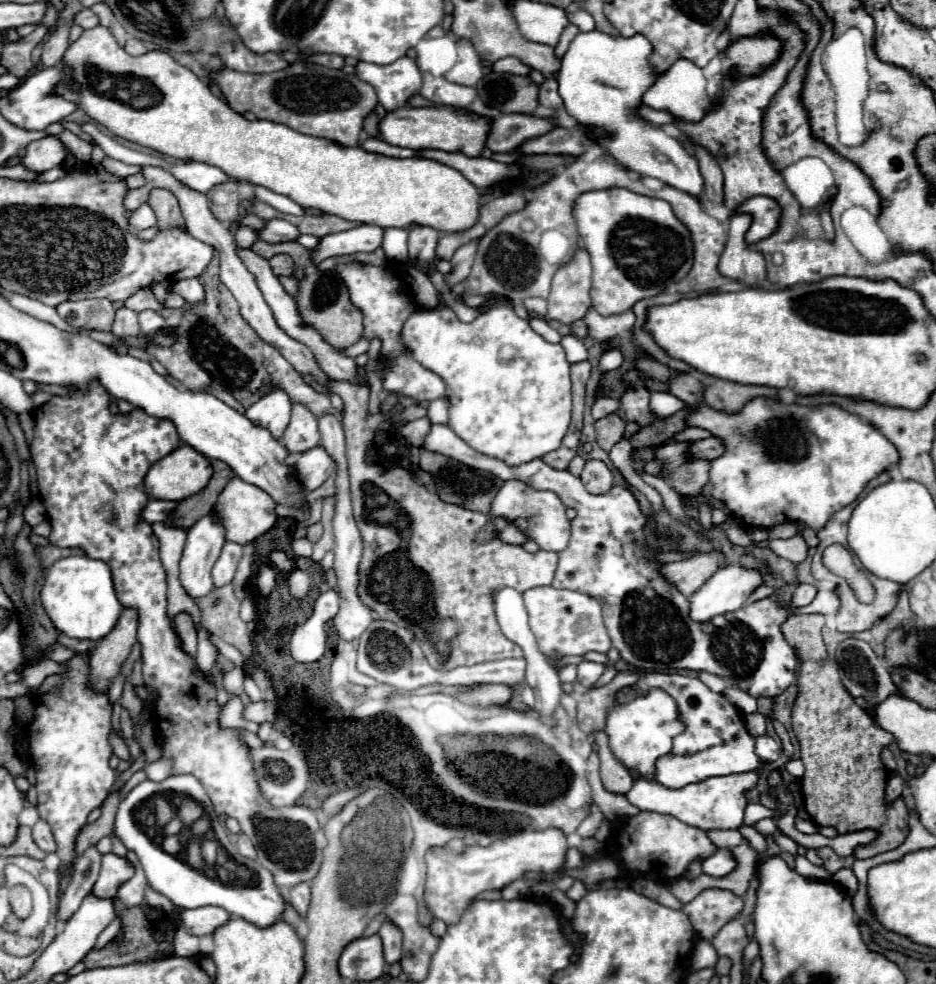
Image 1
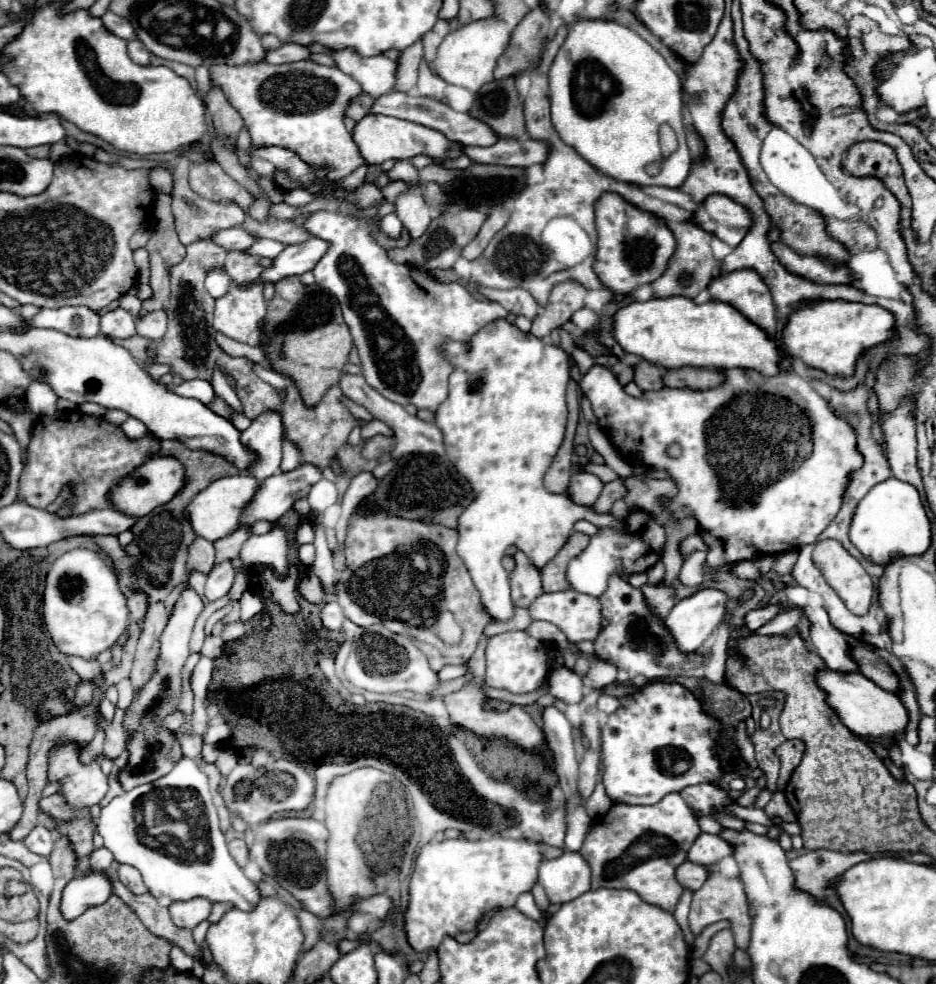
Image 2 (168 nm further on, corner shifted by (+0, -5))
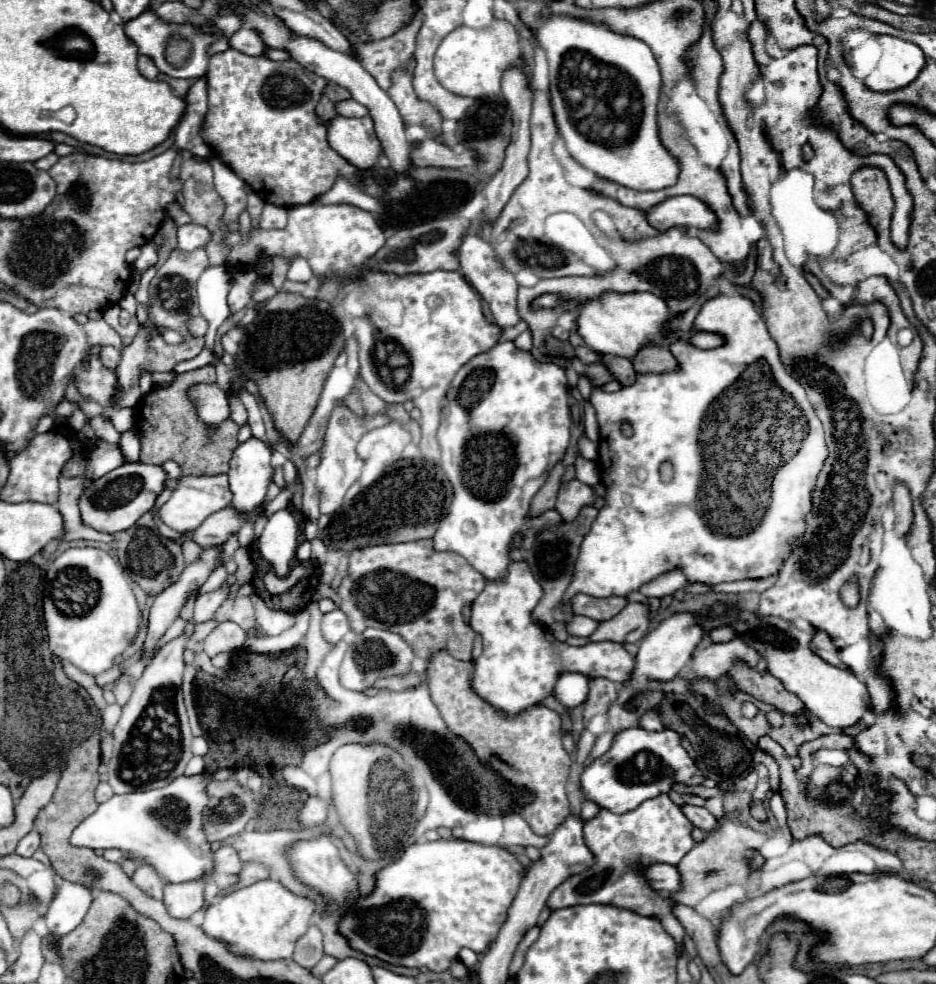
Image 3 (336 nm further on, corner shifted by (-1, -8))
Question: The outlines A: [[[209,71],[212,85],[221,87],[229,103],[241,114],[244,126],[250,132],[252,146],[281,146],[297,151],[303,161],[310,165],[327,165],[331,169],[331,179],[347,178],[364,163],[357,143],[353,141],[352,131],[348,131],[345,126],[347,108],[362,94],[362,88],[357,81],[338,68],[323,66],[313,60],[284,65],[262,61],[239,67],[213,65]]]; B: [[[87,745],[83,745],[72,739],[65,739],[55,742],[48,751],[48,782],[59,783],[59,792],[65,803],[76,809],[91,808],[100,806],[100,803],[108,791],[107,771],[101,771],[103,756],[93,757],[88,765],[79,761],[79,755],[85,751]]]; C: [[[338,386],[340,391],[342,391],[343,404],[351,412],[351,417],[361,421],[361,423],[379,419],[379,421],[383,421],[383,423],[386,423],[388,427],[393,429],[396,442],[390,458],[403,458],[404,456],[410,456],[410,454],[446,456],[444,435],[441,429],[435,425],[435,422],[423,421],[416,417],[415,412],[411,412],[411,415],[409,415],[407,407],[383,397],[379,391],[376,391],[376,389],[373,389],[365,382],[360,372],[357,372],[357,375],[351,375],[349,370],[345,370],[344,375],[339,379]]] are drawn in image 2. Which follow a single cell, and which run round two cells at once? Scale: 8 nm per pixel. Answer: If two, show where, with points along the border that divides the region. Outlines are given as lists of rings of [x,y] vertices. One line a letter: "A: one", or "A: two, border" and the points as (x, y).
A: one
B: one
C: two, border (343, 398), (347, 397), (358, 402), (374, 418)

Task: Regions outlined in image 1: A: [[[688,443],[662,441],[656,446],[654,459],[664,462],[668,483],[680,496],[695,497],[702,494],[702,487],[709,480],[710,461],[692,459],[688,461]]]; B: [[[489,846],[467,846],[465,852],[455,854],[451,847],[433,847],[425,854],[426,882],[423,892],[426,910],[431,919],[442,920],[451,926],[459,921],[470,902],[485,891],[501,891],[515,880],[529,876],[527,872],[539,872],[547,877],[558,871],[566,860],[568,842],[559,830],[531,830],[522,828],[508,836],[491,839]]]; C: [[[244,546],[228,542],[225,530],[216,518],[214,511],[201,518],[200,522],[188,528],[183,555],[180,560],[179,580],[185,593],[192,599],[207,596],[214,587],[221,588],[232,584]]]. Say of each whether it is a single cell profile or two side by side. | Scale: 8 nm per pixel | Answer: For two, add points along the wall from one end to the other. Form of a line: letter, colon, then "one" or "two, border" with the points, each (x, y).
A: one
B: one
C: two, border (225, 540), (221, 546), (220, 554), (210, 569), (210, 578), (214, 586)

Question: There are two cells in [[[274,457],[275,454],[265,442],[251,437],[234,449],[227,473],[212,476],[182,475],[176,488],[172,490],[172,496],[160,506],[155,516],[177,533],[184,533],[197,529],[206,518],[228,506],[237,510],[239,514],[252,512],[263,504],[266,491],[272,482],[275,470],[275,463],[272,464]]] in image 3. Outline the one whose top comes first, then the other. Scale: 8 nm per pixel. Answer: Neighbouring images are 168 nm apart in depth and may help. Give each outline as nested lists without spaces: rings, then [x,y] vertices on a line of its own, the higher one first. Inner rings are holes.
[[[254,437],[234,449],[227,476],[230,492],[232,492],[231,507],[239,514],[252,512],[257,506],[263,504],[275,470],[275,463],[272,464],[274,457],[275,454],[270,451],[269,446],[266,446],[265,442],[261,442],[261,439]]]
[[[227,473],[212,476],[182,475],[171,495],[170,499],[160,506],[155,516],[177,533],[197,529],[202,522],[206,521],[206,518],[215,514],[218,510],[231,506],[232,501]]]

